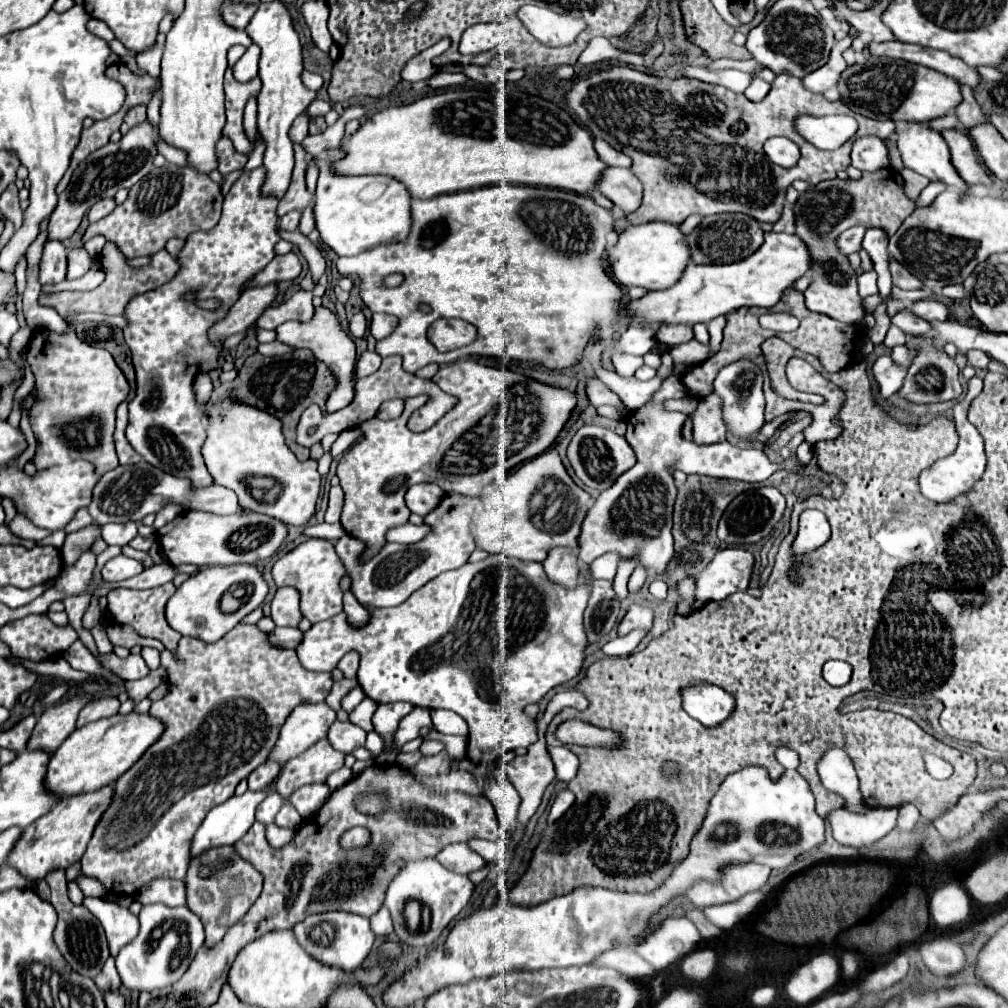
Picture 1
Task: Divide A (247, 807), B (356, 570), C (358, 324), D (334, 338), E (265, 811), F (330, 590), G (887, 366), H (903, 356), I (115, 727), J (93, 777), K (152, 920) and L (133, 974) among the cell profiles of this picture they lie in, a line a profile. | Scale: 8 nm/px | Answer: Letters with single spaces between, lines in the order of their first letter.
A
B
C
D
E
F
G
H
I J
K L

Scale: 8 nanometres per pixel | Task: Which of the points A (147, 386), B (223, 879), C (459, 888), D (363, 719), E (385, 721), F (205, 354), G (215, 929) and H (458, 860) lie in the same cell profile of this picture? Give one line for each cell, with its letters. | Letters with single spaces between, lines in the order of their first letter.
A F
B G
C
D
E
H

